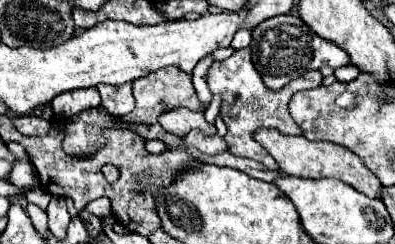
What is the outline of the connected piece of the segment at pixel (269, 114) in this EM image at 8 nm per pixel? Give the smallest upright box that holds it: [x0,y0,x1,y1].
[209,48,323,168]

